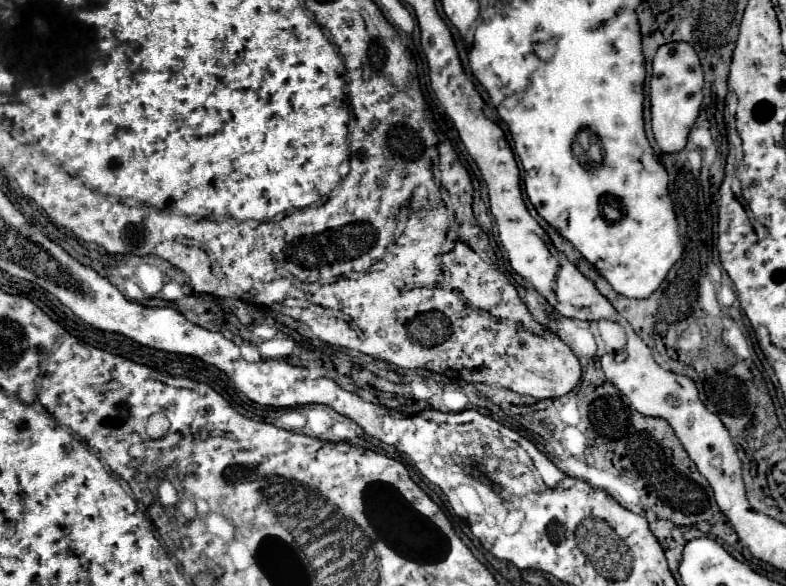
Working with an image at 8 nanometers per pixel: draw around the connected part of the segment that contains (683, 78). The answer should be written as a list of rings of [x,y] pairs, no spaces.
[[[671,42],[656,51],[652,61],[650,79],[650,105],[652,105],[652,131],[658,147],[664,153],[684,149],[690,127],[694,125],[702,104],[704,73],[696,51],[687,42]]]

